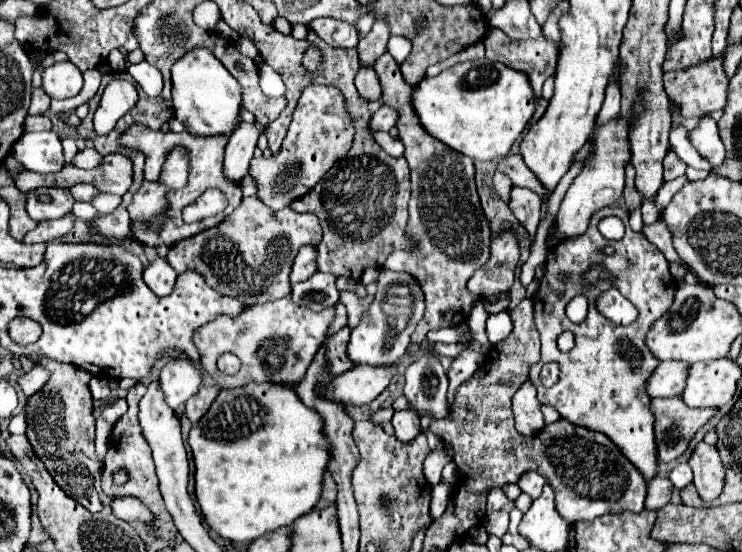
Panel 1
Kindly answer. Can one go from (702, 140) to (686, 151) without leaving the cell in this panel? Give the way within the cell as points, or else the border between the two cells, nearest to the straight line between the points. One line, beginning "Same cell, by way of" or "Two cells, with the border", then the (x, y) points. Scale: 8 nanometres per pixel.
Two cells, with the border (689, 131), (693, 146), (695, 146), (704, 159), (711, 163), (713, 168)

